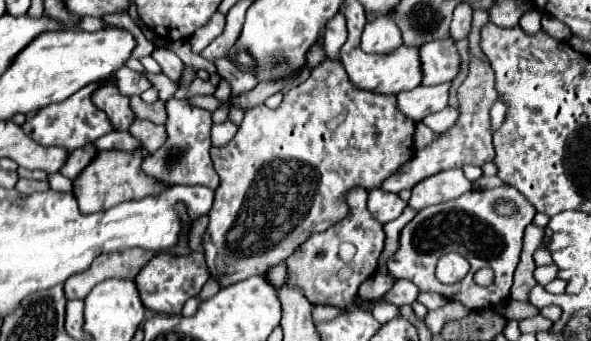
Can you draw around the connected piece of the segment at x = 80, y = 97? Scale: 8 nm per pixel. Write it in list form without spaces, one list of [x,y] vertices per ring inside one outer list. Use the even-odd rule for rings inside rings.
[[[112,75],[109,79],[95,83],[95,85],[89,85],[89,87],[83,87],[81,91],[73,93],[69,99],[61,101],[61,103],[51,103],[43,109],[37,111],[35,117],[27,119],[23,129],[27,135],[31,135],[37,143],[45,145],[45,147],[51,147],[51,145],[57,145],[57,147],[65,147],[67,151],[75,151],[87,143],[93,143],[97,141],[99,137],[107,135],[113,131],[113,125],[111,121],[107,119],[107,115],[103,111],[99,111],[93,103],[91,103],[91,93],[93,89],[97,89],[99,85],[107,83],[115,79],[115,76]],[[69,141],[69,143],[67,143]],[[73,141],[79,141],[79,143],[73,143]]]

